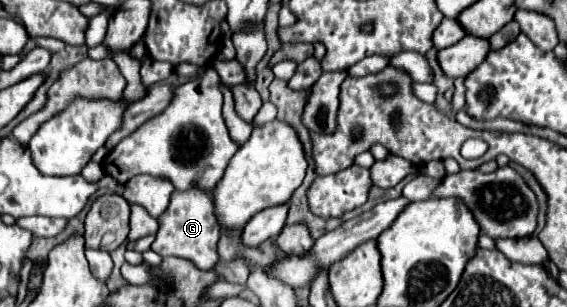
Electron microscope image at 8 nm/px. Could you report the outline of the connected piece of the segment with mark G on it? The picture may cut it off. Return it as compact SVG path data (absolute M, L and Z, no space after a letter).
M188 188L188 192L172 192L170 206L166 212L158 218L160 228L156 234L156 240L152 244L152 250L164 256L178 256L194 262L200 270L212 270L218 264L216 254L216 242L220 236L220 226L214 218L214 204L210 194L202 192L200 188Z

